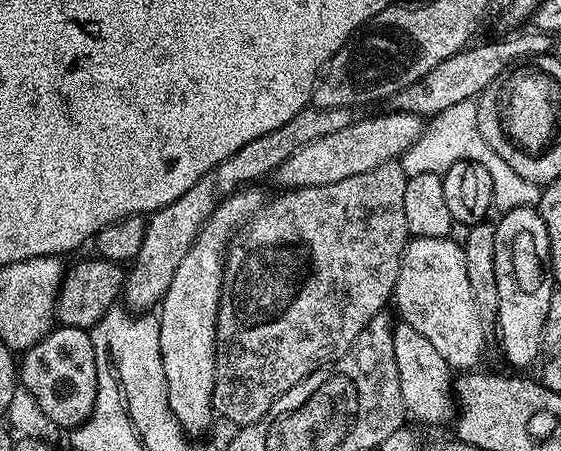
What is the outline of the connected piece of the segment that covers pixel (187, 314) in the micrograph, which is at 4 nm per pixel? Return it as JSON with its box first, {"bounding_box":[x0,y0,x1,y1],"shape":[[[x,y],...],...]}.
{"bounding_box":[159,189,263,435],"shape":[[[238,189],[222,201],[201,226],[197,241],[187,257],[179,261],[175,277],[159,304],[159,349],[163,373],[167,377],[167,399],[171,413],[186,435],[201,435],[215,420],[213,386],[217,364],[217,314],[221,300],[221,281],[225,272],[225,253],[239,228],[263,206],[255,189]]]}

